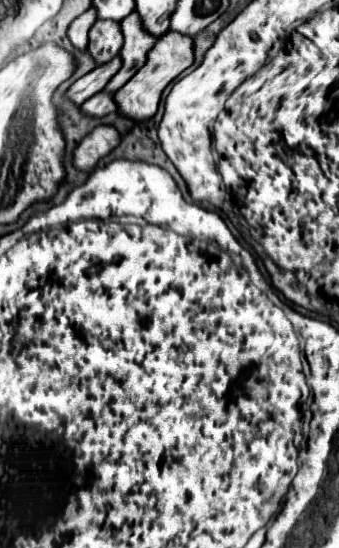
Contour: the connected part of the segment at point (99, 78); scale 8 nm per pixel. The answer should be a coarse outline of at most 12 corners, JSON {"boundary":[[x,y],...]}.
{"boundary":[[122,58],[100,64],[76,80],[68,98],[82,104],[102,92],[122,68]]}

